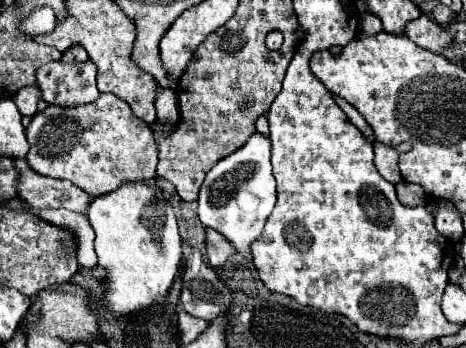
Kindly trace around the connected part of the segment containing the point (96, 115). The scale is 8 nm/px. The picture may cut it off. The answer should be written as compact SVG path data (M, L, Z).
M100 93L100 97L88 105L76 105L76 107L46 105L44 111L40 111L32 117L30 125L26 127L26 135L28 135L28 143L30 143L26 161L32 171L36 171L38 175L44 175L44 177L68 179L74 185L78 185L80 189L84 189L86 193L90 193L92 197L110 193L120 183L126 183L126 181L146 179L146 175L148 175L148 181L156 177L158 149L156 149L156 141L154 141L150 125L144 123L142 119L138 119L132 113L132 109L120 97L116 97L112 93Z

